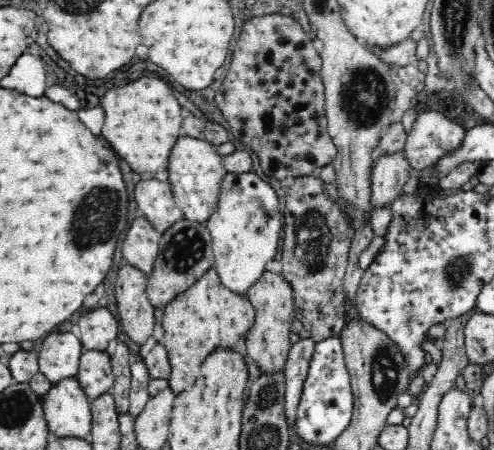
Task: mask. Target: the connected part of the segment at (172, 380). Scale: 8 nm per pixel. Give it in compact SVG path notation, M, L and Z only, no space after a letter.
M210 268L191 289L169 302L163 312L165 337L161 343L167 349L170 360L169 387L176 396L193 386L201 364L217 348L233 348L241 342L242 349L256 316L255 308L246 296L233 293L221 284L215 268Z

